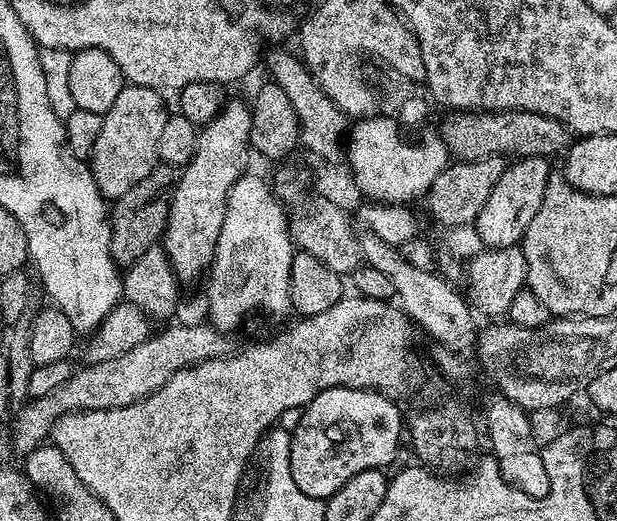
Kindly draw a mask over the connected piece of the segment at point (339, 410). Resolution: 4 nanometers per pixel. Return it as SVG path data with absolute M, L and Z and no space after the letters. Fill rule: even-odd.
M328 388L320 392L301 411L298 427L293 427L290 436L290 471L296 488L313 498L328 499L352 476L365 470L386 468L398 454L398 441L404 438L404 414L398 411L399 403L378 394L374 390L356 388Z

